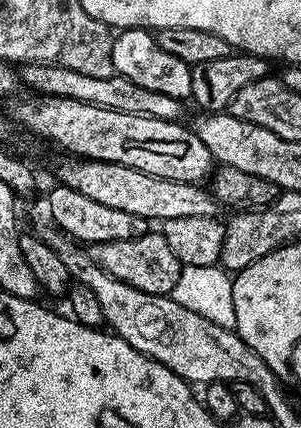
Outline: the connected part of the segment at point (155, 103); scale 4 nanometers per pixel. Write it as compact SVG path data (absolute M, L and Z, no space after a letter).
M25 63L18 71L21 82L33 87L33 92L41 96L61 96L64 99L80 100L83 103L96 104L99 107L113 108L116 112L130 112L155 119L183 120L185 100L166 97L166 93L154 93L154 89L145 89L121 75L109 78L89 77L64 66L48 63Z

